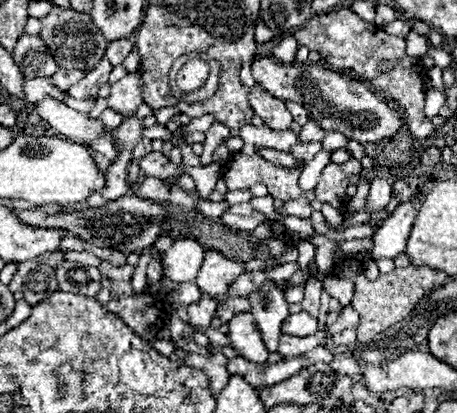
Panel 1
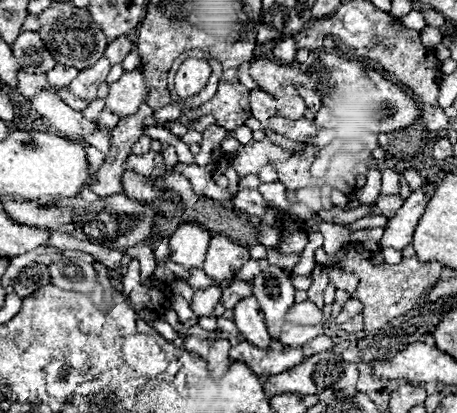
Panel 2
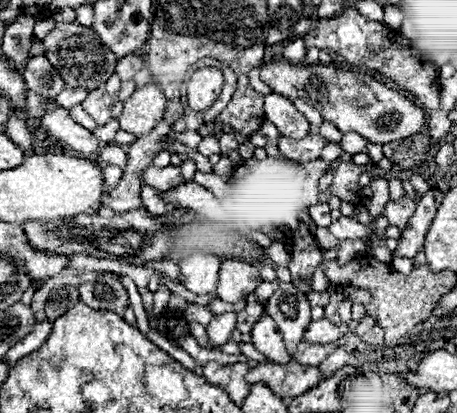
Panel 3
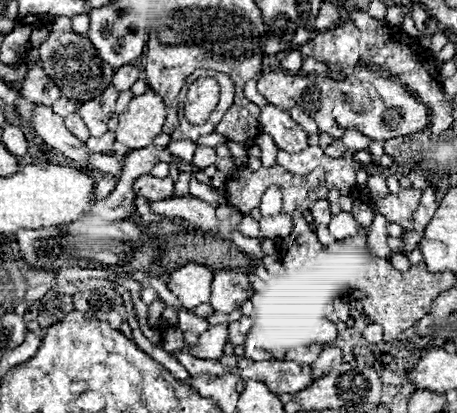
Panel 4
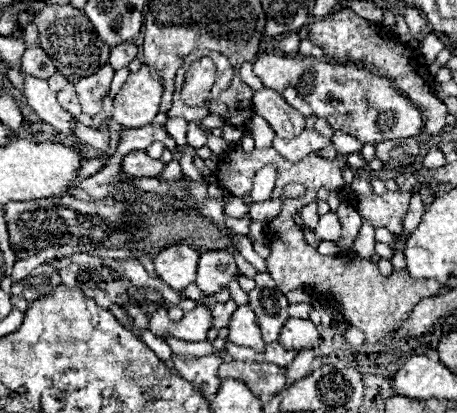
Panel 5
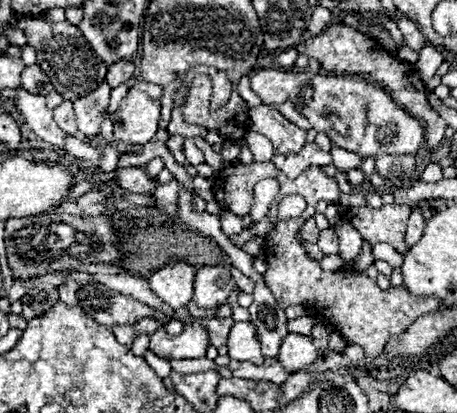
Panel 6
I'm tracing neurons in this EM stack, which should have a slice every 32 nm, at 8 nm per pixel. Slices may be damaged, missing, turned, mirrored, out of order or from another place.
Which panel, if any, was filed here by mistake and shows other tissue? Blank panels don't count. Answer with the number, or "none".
none

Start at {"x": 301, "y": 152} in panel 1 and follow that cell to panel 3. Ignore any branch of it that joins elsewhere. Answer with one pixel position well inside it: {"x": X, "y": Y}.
{"x": 331, "y": 153}

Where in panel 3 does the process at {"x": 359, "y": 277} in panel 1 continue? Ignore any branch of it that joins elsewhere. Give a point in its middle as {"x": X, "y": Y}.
{"x": 399, "y": 303}

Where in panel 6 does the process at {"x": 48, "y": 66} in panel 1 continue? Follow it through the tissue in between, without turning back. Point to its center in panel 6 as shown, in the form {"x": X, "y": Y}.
{"x": 33, "y": 80}

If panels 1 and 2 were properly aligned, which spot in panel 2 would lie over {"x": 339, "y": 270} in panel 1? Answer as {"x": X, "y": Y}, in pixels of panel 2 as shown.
{"x": 347, "y": 260}

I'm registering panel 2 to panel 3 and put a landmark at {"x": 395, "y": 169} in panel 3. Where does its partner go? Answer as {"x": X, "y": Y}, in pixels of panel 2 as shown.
{"x": 389, "y": 158}

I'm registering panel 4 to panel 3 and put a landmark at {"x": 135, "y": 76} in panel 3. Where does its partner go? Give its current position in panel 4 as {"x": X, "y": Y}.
{"x": 132, "y": 87}

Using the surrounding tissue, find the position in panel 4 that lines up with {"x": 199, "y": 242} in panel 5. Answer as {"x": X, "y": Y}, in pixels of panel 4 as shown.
{"x": 209, "y": 261}

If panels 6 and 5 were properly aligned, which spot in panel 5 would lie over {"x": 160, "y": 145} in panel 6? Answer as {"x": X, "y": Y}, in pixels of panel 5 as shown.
{"x": 162, "y": 128}

